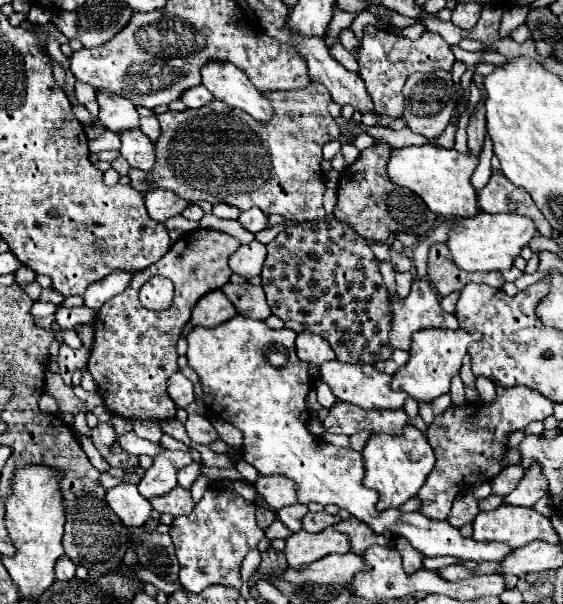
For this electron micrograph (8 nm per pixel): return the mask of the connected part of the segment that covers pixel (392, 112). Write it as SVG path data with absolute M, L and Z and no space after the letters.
M369 25L369 27L365 27L365 37L359 47L357 63L359 63L359 75L363 77L363 81L367 85L367 93L371 95L371 99L375 103L375 111L379 115L387 115L387 117L401 117L403 109L405 109L401 91L403 91L407 77L413 73L429 73L435 69L451 71L455 57L451 53L449 43L437 33L425 31L417 41L409 41L407 37L379 31Z

